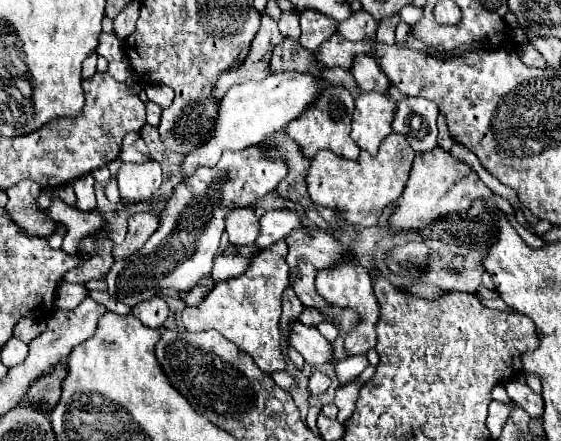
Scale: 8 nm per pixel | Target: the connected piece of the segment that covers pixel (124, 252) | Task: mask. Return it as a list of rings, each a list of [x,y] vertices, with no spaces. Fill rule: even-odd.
[[[141,212],[141,214],[129,216],[127,238],[123,244],[119,244],[111,250],[113,260],[125,260],[131,254],[135,254],[147,242],[147,238],[157,230],[157,226],[159,226],[159,214]]]

